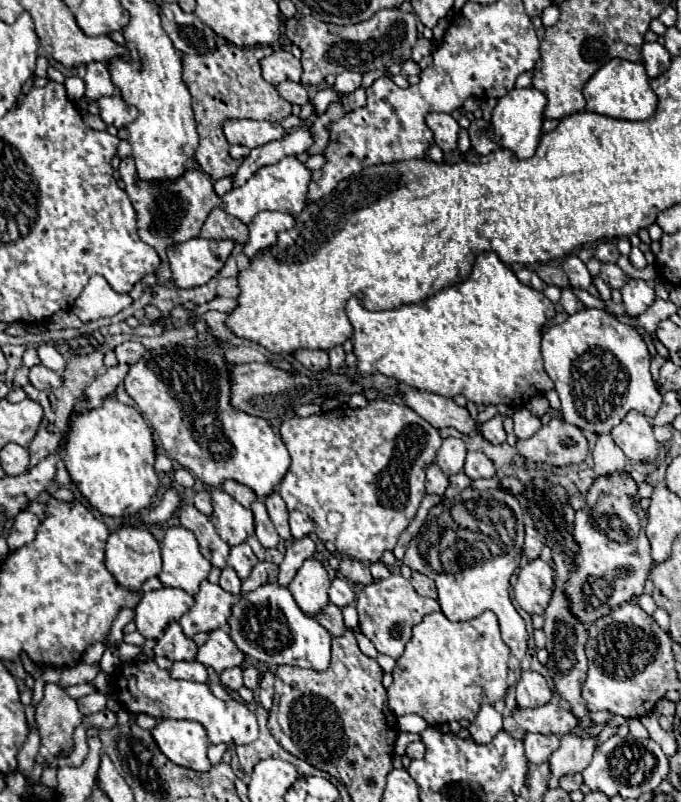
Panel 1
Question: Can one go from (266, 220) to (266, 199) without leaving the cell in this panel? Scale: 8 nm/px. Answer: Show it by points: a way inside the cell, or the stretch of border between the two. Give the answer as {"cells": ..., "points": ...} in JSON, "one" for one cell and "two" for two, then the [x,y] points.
{"cells":"two","points":[[248,226],[253,221],[253,218],[256,217],[256,215],[262,211],[280,211],[282,213],[289,213],[290,215],[295,216]]}

